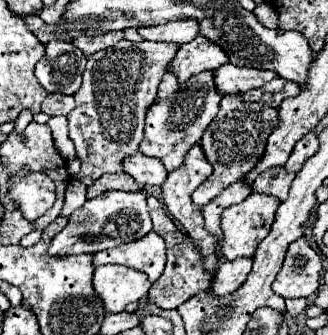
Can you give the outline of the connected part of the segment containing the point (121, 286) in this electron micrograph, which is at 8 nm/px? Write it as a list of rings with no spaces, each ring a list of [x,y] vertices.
[[[100,266],[94,272],[94,292],[102,300],[106,314],[122,312],[128,304],[144,298],[148,288],[148,276],[134,268]]]

